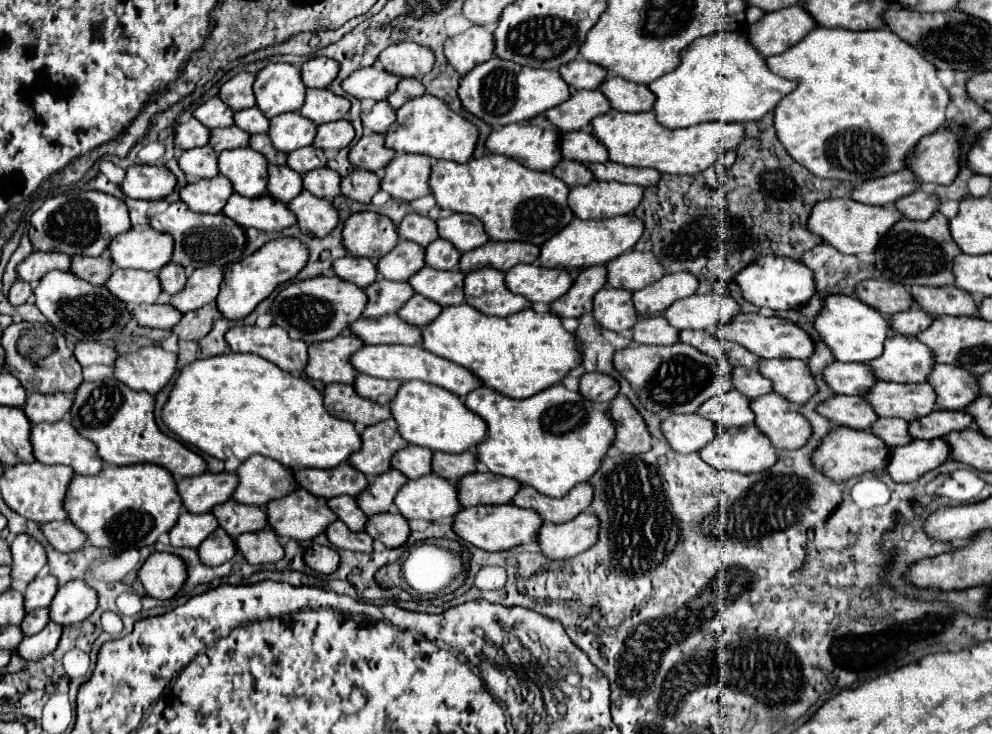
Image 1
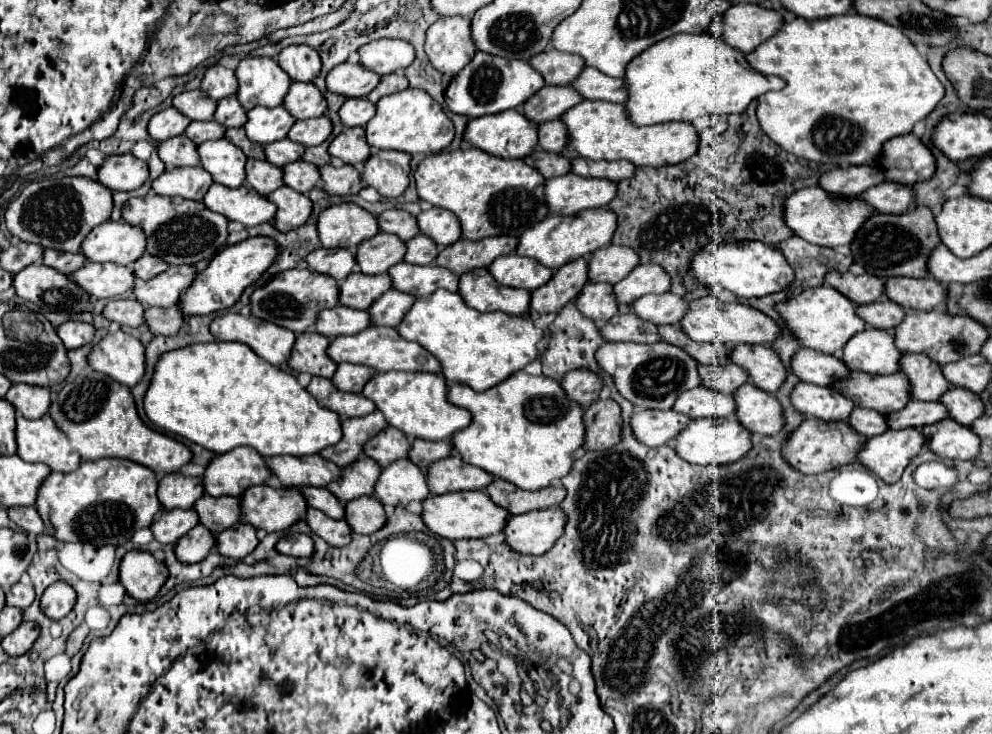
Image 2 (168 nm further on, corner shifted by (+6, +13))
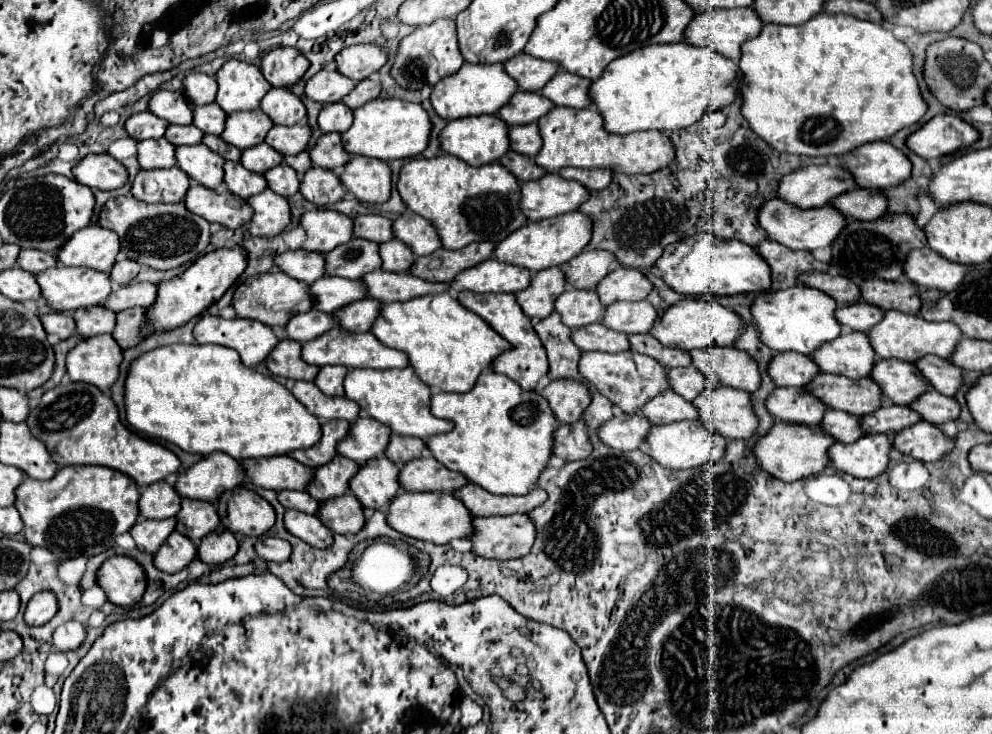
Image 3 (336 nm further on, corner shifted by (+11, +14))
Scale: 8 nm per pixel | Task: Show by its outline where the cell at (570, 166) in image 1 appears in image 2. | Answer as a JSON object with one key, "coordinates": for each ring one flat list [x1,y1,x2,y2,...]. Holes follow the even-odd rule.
{"coordinates":[[536,149,528,159,524,159,528,165,536,167,546,179,550,177,558,177,558,175,566,175,572,171,572,163,568,157,560,155,560,153,550,153,544,149]]}

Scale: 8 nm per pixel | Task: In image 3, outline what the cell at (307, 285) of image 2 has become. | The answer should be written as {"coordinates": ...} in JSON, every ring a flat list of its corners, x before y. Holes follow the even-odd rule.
{"coordinates":[[265,272,257,274,243,284,237,286,233,294,233,310,237,318,249,318,263,322,267,326,285,326,289,316,299,312,309,312,309,286,301,284,299,280,293,280,289,276,283,276,283,272]]}

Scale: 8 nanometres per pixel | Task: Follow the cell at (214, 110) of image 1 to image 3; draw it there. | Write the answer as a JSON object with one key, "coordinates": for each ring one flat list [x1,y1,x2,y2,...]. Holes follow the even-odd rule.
{"coordinates":[[157,90,149,98,149,112,167,120,169,124,191,124,191,104,181,96,181,92]]}

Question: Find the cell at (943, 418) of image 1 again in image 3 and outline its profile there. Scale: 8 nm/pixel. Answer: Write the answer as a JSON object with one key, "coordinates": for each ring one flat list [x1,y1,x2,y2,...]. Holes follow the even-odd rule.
{"coordinates":[[889,404,889,406,881,406,879,410,861,416,861,430,863,434,895,434,901,428,907,428,909,424,919,422,921,416,917,416,917,412,909,410,909,406,897,406,897,404]]}

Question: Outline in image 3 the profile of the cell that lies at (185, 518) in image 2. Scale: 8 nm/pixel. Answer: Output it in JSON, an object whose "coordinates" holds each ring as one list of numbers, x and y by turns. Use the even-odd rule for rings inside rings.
{"coordinates":[[175,518,169,520,143,520,137,522,129,534,135,538,137,548,149,554,155,554,157,548,167,540,167,536,175,530]]}

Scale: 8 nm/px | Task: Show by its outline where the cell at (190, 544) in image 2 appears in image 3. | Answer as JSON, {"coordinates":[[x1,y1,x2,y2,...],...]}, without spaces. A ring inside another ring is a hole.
{"coordinates":[[171,532,167,542,157,550,153,564,157,570,175,574,181,572,197,554,197,546,187,538,181,536,179,532]]}

